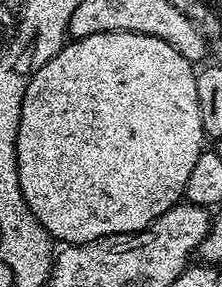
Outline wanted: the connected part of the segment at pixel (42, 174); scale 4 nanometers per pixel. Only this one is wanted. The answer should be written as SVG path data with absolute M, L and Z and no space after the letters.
M133 32L90 34L65 43L57 56L50 58L50 62L39 65L28 77L16 139L18 182L26 206L30 206L34 218L38 218L38 222L48 231L53 241L63 242L65 245L85 244L103 236L140 232L153 224L162 214L166 214L166 210L181 203L186 182L190 182L190 170L194 170L194 162L198 162L201 152L205 151L204 143L206 137L202 126L202 114L198 114L198 86L193 61L178 54L174 46L153 36L143 36Z

